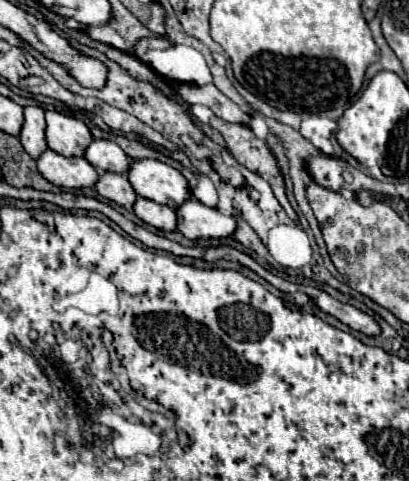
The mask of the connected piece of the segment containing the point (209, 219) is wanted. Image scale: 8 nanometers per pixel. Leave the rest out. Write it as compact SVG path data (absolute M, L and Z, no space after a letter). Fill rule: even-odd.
M188 197L178 209L176 209L176 229L188 237L188 239L222 239L230 237L236 231L234 217L222 215L218 209L202 205L198 199Z

